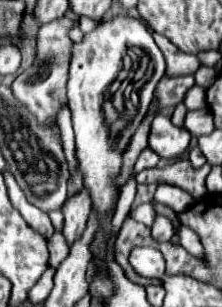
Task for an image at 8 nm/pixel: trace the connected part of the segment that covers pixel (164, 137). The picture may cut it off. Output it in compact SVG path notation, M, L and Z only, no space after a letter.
M158 113L150 127L148 147L164 159L180 157L190 143L190 133L184 127L176 127L170 117Z

